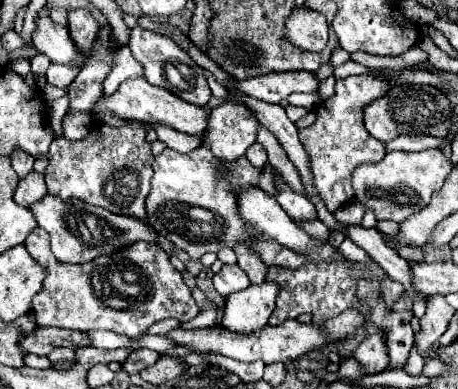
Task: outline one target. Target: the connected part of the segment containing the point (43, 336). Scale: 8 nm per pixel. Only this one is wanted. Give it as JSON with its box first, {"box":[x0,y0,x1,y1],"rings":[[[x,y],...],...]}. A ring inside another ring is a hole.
{"box":[21,327,91,355],"rings":[[[37,327],[33,333],[21,339],[21,349],[35,355],[49,355],[53,347],[85,347],[91,345],[91,339],[87,333],[71,331],[71,329],[59,329],[59,327]]]}

